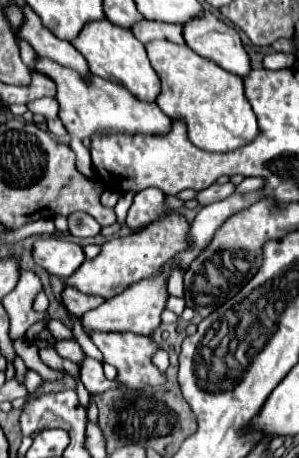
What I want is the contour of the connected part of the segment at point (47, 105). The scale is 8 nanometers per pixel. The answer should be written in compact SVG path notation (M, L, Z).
M44 97L44 99L38 99L38 101L28 103L28 109L34 115L42 115L44 119L56 119L60 105L58 105L58 101L54 97Z

